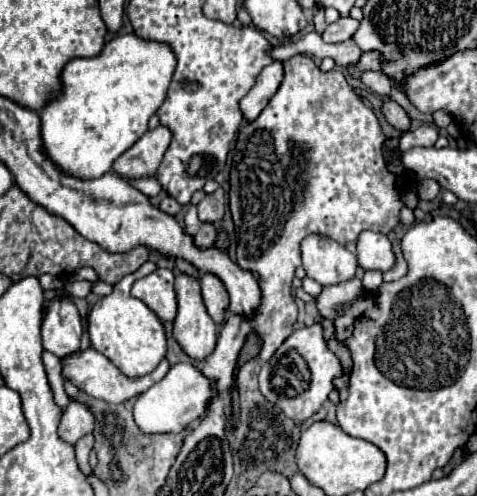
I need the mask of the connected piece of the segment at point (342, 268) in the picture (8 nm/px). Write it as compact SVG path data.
M309 234L303 238L301 258L307 276L321 286L345 282L353 278L359 268L355 254L321 234Z

